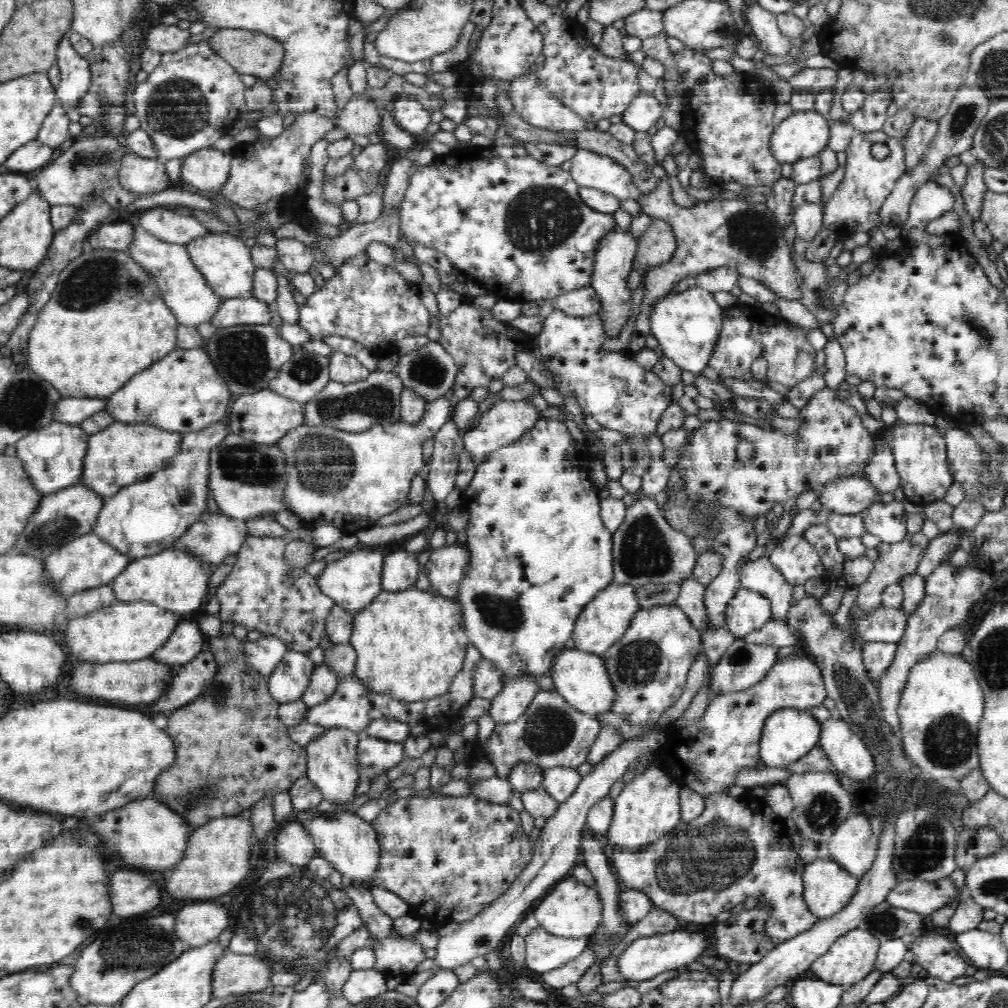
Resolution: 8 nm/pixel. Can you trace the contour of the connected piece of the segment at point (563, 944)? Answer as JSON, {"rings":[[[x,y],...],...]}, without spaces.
{"rings":[[[539,926],[525,936],[526,966],[534,972],[549,973],[582,954],[588,944],[587,937],[564,938],[550,934]]]}

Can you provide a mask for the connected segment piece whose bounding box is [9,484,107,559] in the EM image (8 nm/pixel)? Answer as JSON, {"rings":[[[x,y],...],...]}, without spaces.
{"rings":[[[84,484],[72,485],[51,495],[45,495],[40,512],[30,521],[29,528],[21,534],[17,545],[9,553],[48,558],[55,550],[62,548],[72,539],[92,532],[106,500],[104,494]]]}

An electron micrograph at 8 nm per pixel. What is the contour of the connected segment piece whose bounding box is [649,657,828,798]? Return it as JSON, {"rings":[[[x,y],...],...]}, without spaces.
{"rings":[[[781,658],[765,675],[760,682],[736,691],[716,691],[710,697],[710,704],[698,720],[682,725],[682,728],[663,730],[665,736],[662,745],[654,750],[653,760],[649,765],[662,770],[672,782],[681,790],[689,790],[704,798],[714,796],[728,796],[728,790],[732,786],[740,786],[741,776],[753,770],[760,770],[763,767],[760,755],[760,741],[764,732],[764,725],[774,714],[782,710],[796,710],[807,712],[824,706],[827,697],[827,690],[821,675],[821,668],[811,659],[802,658]]]}

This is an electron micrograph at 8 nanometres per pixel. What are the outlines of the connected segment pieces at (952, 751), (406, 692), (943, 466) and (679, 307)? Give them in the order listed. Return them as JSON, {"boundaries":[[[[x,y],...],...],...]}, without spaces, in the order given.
{"boundaries":[[[[932,653],[920,661],[909,674],[909,684],[902,694],[898,711],[902,719],[902,735],[905,738],[905,754],[912,764],[930,776],[930,781],[957,780],[958,782],[979,768],[977,739],[985,710],[983,690],[970,662],[963,655]]],[[[412,589],[397,593],[382,592],[376,601],[354,617],[351,645],[358,653],[354,676],[372,690],[415,702],[446,694],[454,677],[462,670],[472,646],[465,629],[465,615],[457,599],[440,595],[436,590]]],[[[899,423],[894,425],[892,431],[886,432],[883,438],[892,447],[895,467],[899,472],[900,486],[905,498],[916,506],[928,507],[942,501],[955,481],[947,442],[936,429],[937,427],[927,424]]],[[[691,286],[685,292],[670,295],[656,304],[651,318],[651,334],[654,335],[663,354],[674,361],[677,368],[702,375],[710,358],[713,357],[720,333],[725,321],[726,309],[713,298],[713,294],[697,286]]]]}

